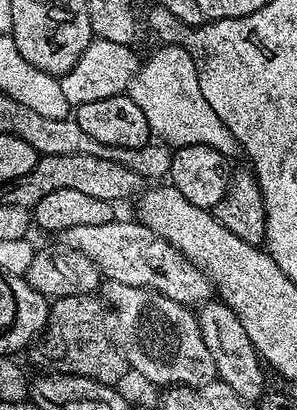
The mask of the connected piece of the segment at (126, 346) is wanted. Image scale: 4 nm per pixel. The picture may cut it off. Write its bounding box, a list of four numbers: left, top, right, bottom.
[102,281,217,388]

